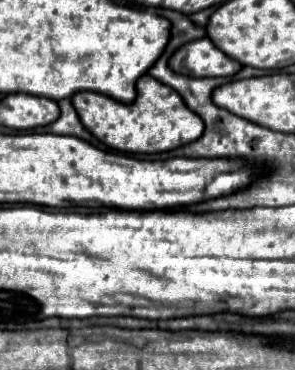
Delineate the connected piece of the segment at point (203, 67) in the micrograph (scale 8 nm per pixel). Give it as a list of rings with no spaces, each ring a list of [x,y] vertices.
[[[197,39],[185,43],[169,61],[175,73],[191,77],[233,77],[243,65],[235,59],[227,59],[211,39]]]

